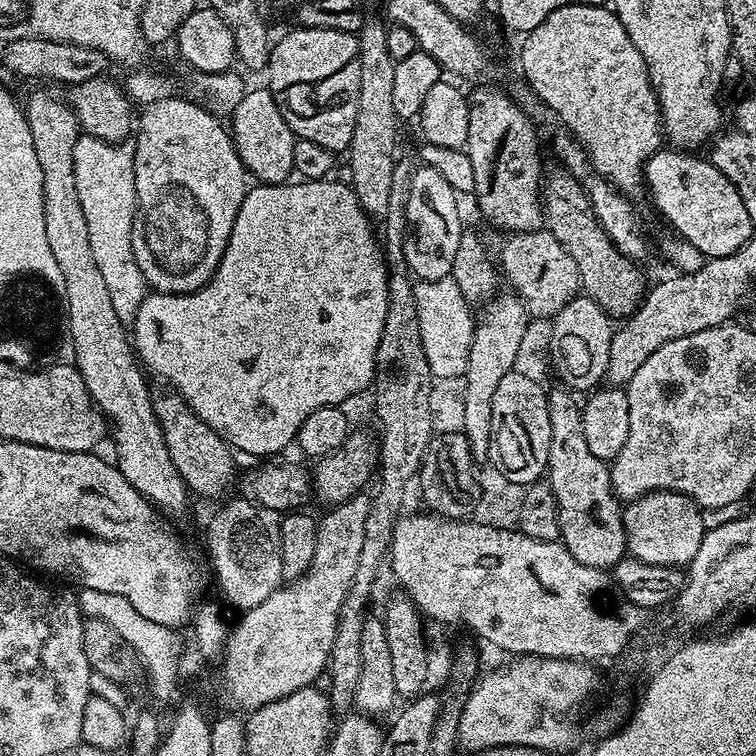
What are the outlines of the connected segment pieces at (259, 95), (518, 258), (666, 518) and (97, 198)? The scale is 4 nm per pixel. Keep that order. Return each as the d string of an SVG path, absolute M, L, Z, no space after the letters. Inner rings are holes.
M249 87L242 102L230 113L230 135L238 158L244 163L245 173L261 184L282 184L293 175L294 144L298 137L290 130L286 118L278 110L267 87ZM290 175L290 176L288 176Z
M547 230L534 232L514 232L503 237L500 244L498 268L508 279L507 287L524 303L529 317L551 318L566 306L574 297L581 295L578 262L566 252L561 242Z
M648 492L637 500L627 501L623 513L628 552L633 560L680 568L689 564L698 554L698 546L702 546L705 513L684 492Z
M81 134L74 146L74 182L78 185L78 198L86 214L86 226L90 229L90 246L98 261L98 270L106 281L110 299L118 318L126 326L131 325L150 289L144 280L138 262L134 262L132 227L136 213L134 190L134 147L131 143L111 144L97 136Z

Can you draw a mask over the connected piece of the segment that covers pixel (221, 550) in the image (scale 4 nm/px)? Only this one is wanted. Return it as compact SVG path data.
M241 497L225 501L226 504L211 518L206 528L206 544L225 600L223 603L232 606L237 612L248 611L264 602L281 587L283 581L281 513Z

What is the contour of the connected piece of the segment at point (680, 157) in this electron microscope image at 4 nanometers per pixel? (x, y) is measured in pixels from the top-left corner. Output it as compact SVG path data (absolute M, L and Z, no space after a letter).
M661 150L649 156L644 166L643 183L648 184L648 192L652 195L652 204L660 211L660 216L673 228L679 239L690 242L706 258L713 256L729 256L738 251L749 238L754 235L754 226L750 222L750 214L746 214L746 206L742 206L742 198L738 190L712 165L711 159L699 160L696 154L685 154L680 150Z

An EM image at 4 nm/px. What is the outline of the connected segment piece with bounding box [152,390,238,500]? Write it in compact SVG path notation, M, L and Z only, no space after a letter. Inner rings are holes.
M167 390L161 394L153 395L152 405L154 414L160 423L162 438L166 438L166 450L170 450L170 462L178 470L178 474L184 479L188 486L189 493L200 496L209 496L216 500L227 497L232 483L237 483L236 460L233 449L221 438L202 418L194 414L194 410L184 401L183 396L175 390Z

